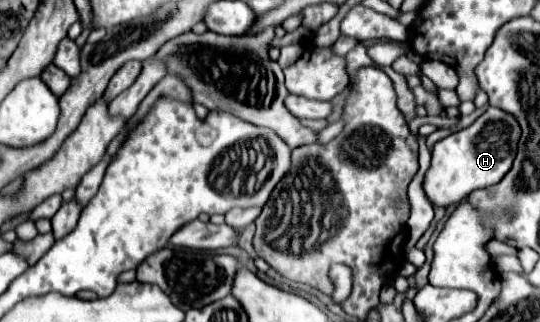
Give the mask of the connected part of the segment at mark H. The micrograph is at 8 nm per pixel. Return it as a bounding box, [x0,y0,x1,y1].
[423,107,521,207]

